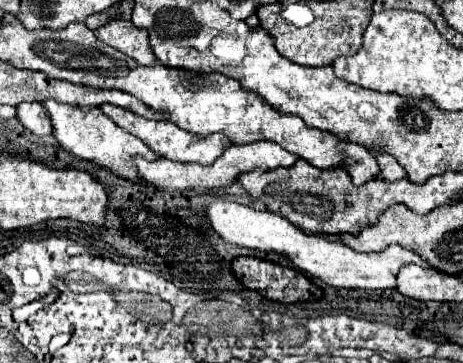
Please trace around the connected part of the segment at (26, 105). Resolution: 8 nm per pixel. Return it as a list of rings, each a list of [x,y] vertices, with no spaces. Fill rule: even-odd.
[[[21,102],[17,106],[17,120],[23,124],[25,130],[29,130],[37,136],[51,134],[49,114],[45,112],[41,102]]]

